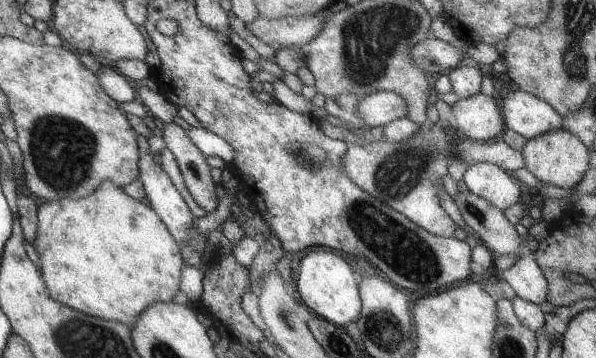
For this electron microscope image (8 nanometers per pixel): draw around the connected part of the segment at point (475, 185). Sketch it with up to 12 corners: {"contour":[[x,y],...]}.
{"contour":[[488,162],[468,167],[470,192],[505,211],[522,192],[505,169]]}

